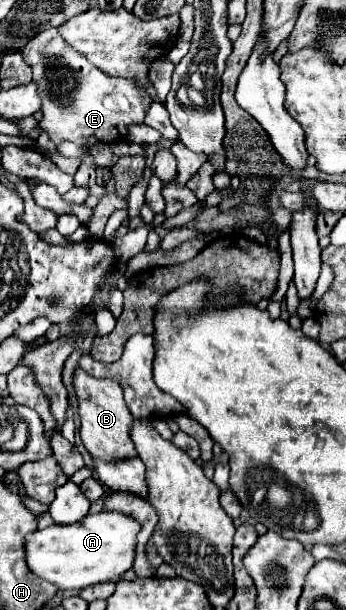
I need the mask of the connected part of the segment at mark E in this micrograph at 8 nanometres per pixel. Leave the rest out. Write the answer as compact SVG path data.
M49 28L31 38L21 52L25 62L33 68L33 82L39 86L43 112L39 126L47 130L55 144L69 140L77 146L91 148L97 142L121 142L127 138L127 124L141 124L145 110L153 102L139 92L131 80L111 78L95 68L81 52L61 40L57 28Z

